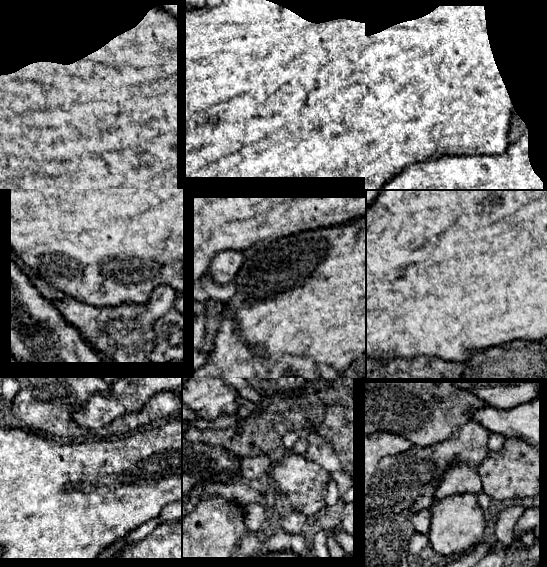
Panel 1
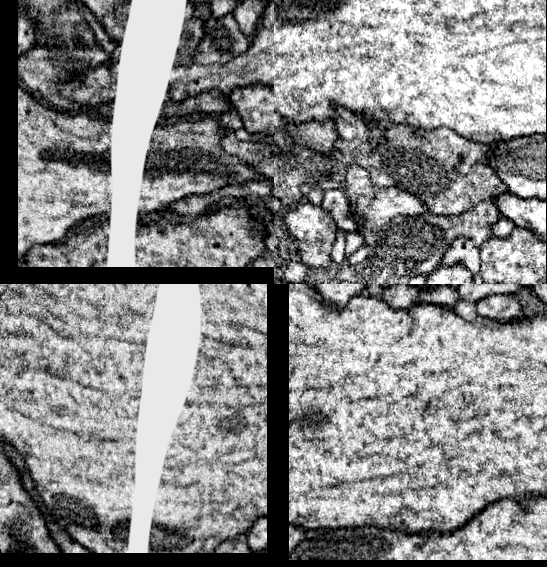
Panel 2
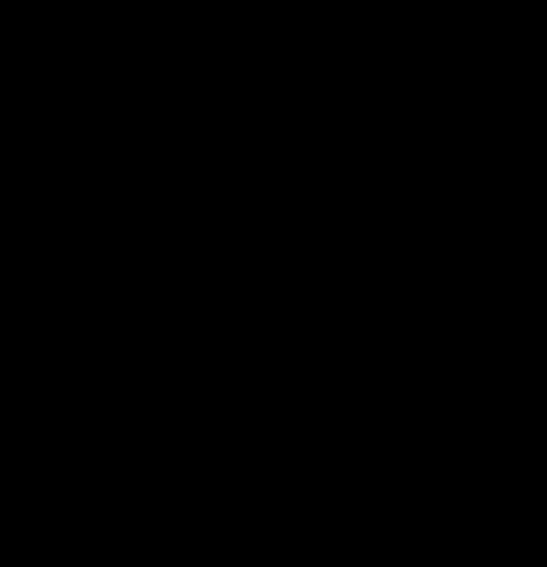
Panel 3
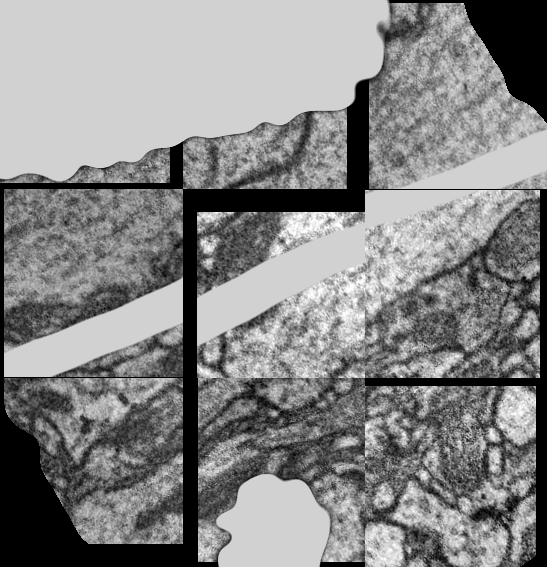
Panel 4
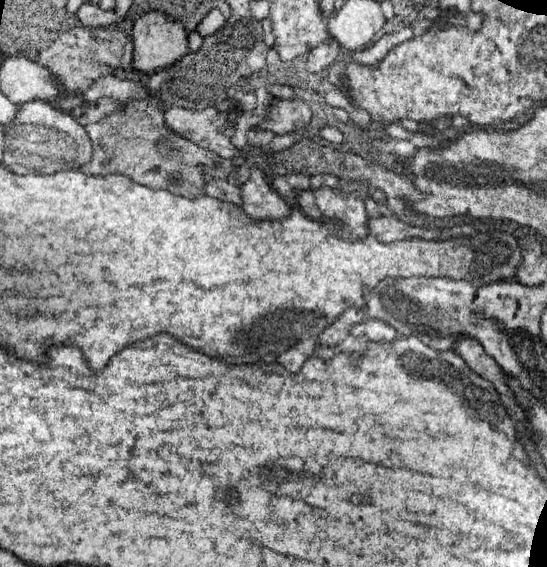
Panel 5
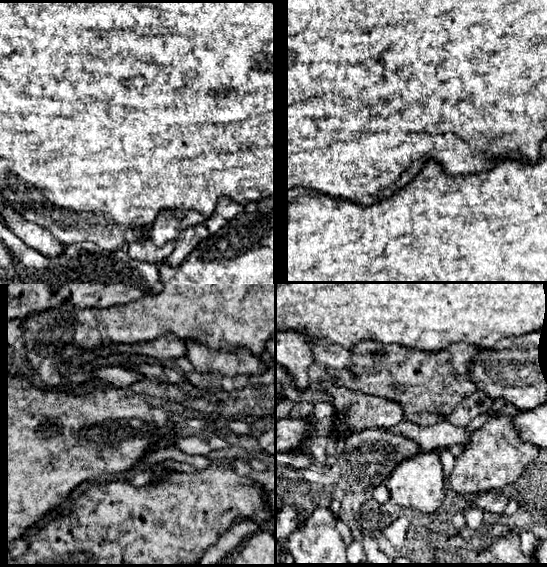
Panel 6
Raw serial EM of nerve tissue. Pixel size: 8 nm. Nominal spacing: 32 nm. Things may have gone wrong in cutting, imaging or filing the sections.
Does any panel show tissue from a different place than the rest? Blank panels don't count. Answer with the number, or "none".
none

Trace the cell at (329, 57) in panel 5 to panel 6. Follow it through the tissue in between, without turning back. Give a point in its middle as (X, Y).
(287, 521)

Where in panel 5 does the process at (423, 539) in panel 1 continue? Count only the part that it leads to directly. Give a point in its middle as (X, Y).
(210, 23)

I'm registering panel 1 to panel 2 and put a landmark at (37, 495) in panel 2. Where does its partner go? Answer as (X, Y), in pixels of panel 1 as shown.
(16, 260)

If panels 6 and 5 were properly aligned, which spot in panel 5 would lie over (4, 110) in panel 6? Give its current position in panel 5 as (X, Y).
(492, 495)

